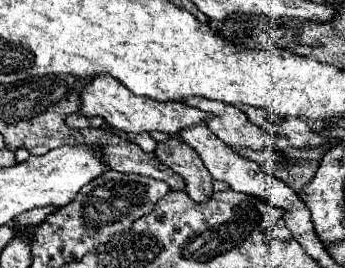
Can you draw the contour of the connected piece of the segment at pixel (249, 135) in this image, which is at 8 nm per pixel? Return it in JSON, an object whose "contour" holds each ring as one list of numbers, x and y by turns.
{"contour":[[190,97,190,101,184,103,210,113,212,117,206,119,206,125,212,129,216,137,220,137,230,147,238,145,238,147,264,151,266,147,272,145,272,137,264,129,252,125,248,117,234,105,210,101,204,97]]}

